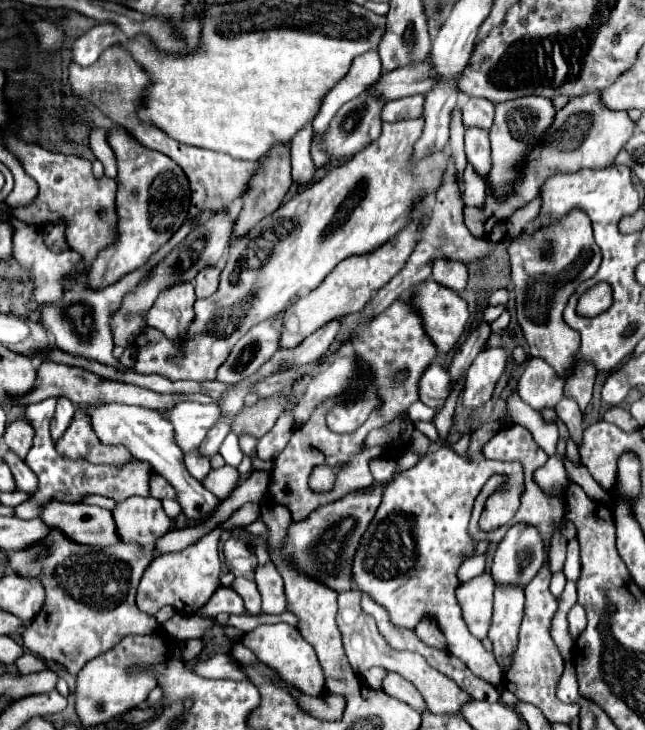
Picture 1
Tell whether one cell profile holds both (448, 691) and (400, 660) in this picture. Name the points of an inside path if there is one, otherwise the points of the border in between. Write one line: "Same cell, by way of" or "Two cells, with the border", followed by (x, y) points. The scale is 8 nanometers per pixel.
Same cell, by way of (438, 684)

